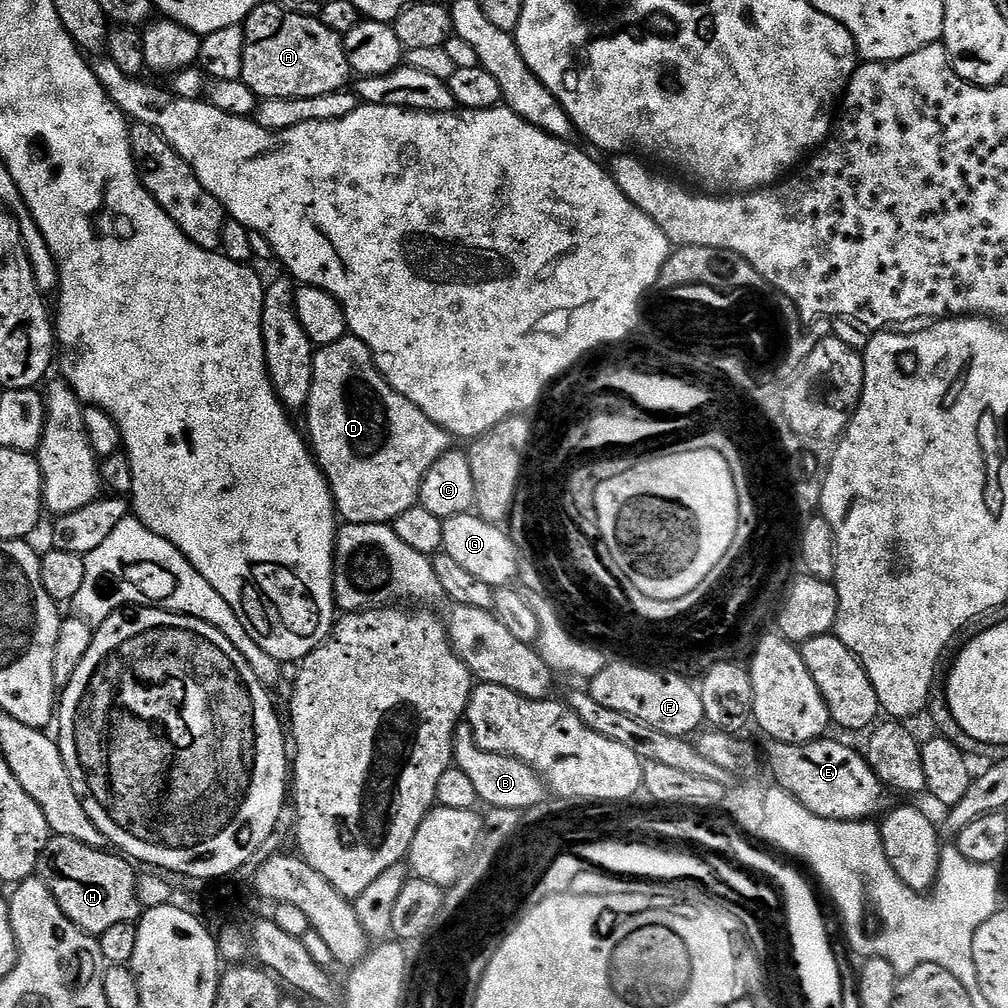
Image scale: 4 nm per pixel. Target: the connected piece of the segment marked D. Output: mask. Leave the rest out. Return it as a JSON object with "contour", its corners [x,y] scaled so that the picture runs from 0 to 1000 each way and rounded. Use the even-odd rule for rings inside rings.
{"contour":[[[346,331],[335,339],[320,342],[313,349],[310,386],[304,402],[309,443],[329,482],[336,511],[346,520],[389,520],[403,506],[414,503],[423,470],[450,439],[444,428],[387,383],[372,360],[370,349],[354,333]]]}

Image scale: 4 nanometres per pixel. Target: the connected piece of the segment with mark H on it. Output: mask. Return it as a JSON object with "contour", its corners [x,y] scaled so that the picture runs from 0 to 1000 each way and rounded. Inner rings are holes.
{"contour":[[[53,828],[42,850],[42,869],[48,874],[58,899],[65,911],[69,911],[69,915],[92,931],[98,931],[102,925],[109,923],[109,919],[138,914],[141,898],[137,865],[134,863],[122,848],[90,841],[64,829]],[[71,861],[79,861],[79,865],[71,865]]]}

